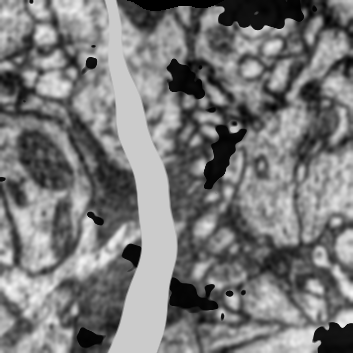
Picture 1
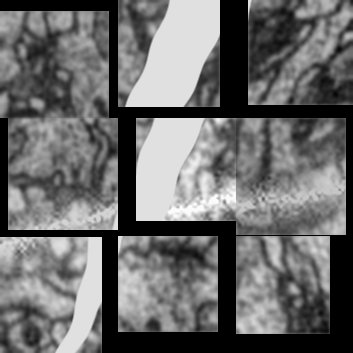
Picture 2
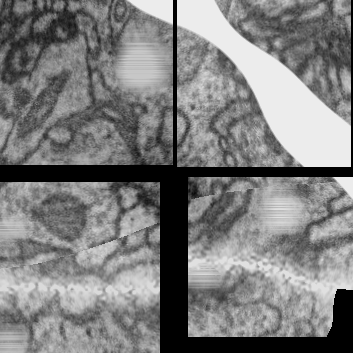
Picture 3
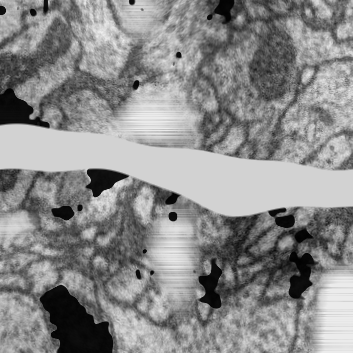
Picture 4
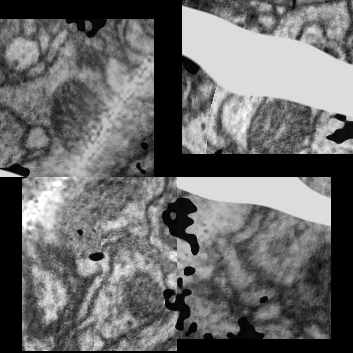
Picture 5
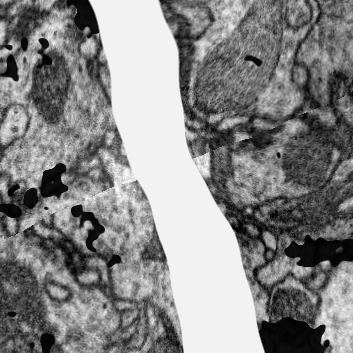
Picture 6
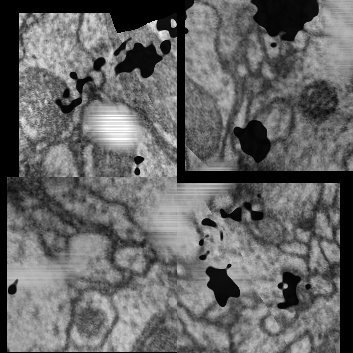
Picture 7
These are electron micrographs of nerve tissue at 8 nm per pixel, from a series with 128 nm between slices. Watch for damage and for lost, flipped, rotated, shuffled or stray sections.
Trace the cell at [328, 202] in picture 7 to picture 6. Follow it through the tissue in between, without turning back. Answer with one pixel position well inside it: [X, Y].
[14, 126]

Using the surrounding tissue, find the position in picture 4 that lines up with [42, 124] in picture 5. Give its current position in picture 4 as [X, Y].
[312, 69]

